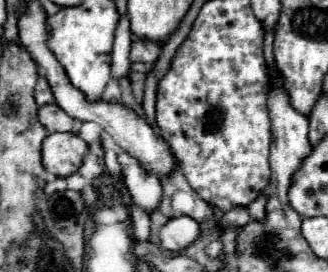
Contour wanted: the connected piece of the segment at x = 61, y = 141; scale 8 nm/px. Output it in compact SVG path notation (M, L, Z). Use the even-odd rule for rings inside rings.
M51 133L43 141L43 167L55 177L69 177L81 167L87 149L75 133Z

